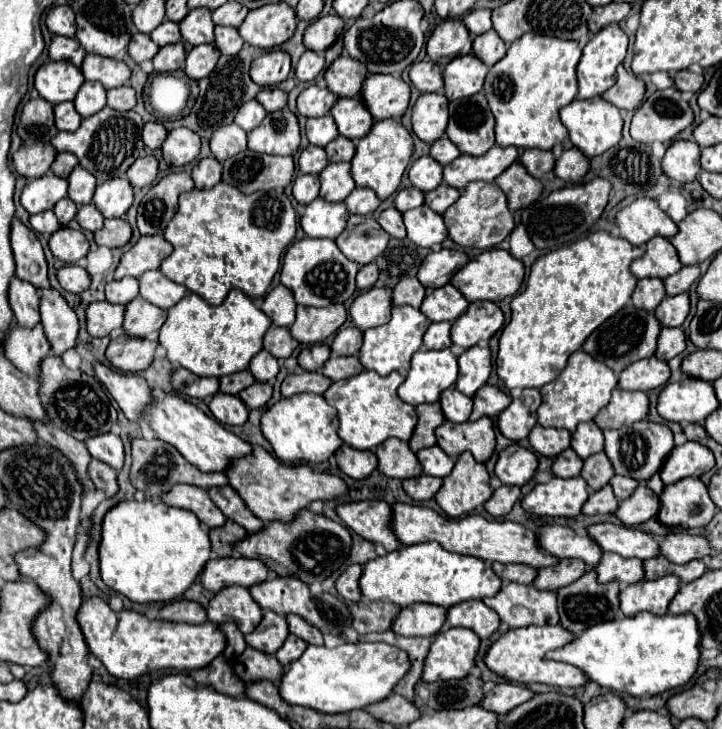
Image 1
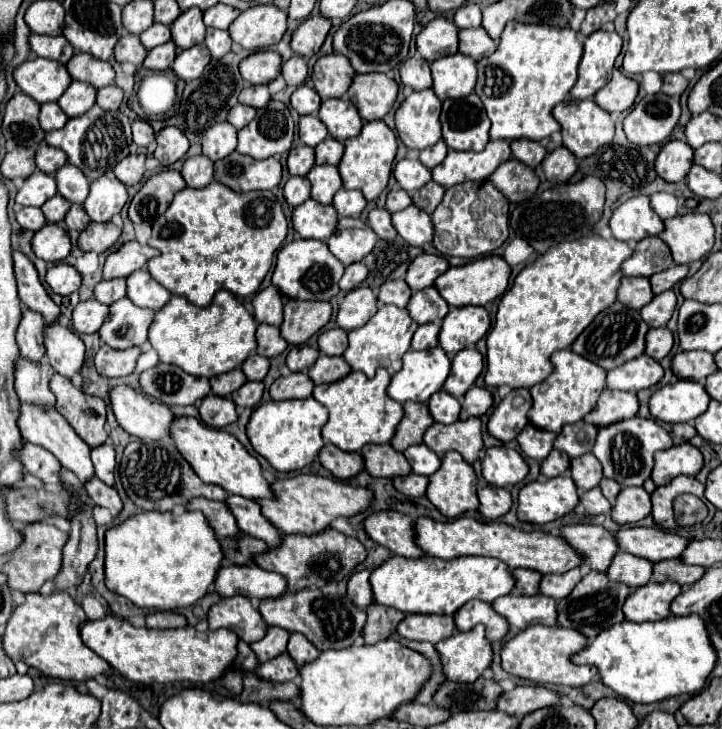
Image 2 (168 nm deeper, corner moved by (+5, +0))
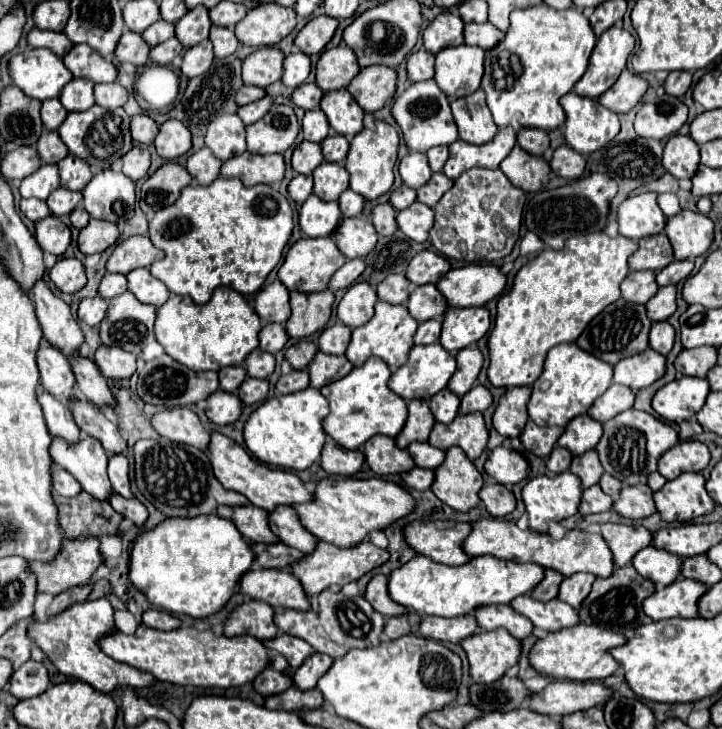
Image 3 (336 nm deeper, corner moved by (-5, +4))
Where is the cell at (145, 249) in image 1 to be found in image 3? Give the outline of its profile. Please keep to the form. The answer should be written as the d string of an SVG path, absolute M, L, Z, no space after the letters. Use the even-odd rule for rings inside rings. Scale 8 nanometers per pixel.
M132 236L116 244L112 256L106 262L106 270L128 274L130 270L140 268L140 266L148 268L152 262L162 260L162 258L164 254L152 246L148 236Z

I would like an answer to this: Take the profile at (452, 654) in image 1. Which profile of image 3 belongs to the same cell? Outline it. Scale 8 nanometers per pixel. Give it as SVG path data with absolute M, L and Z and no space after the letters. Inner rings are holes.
M490 630L490 632L480 632L474 634L466 640L460 642L468 660L470 660L470 674L474 682L482 682L482 684L492 684L498 678L502 678L506 674L508 668L516 666L520 660L520 652L522 652L522 640L510 636L510 632L506 630Z

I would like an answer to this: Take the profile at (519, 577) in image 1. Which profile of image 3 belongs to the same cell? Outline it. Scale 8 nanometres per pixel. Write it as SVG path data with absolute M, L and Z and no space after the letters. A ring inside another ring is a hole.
M546 570L546 576L544 580L534 588L534 592L530 594L534 600L540 600L540 602L548 602L548 600L554 600L558 596L558 588L562 584L562 574L554 572L554 570Z

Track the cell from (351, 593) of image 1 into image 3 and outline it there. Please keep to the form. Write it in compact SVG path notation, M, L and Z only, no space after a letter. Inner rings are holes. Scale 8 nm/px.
M378 574L370 580L368 588L366 588L366 594L364 598L372 604L374 610L378 610L382 616L386 618L392 618L392 616L402 616L402 614L408 614L408 608L396 604L390 594L388 594L388 578Z

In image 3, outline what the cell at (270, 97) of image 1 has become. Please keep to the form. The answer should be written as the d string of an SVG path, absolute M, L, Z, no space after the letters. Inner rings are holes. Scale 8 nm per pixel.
M242 86L238 92L236 92L236 104L238 106L244 106L244 104L250 104L254 100L260 100L262 96L266 96L266 92L262 88L256 88L256 86Z

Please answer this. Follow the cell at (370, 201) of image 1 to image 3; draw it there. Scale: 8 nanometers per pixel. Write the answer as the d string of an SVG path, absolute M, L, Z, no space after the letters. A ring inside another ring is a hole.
M346 188L342 192L342 196L338 198L338 204L340 204L340 212L342 216L358 216L362 212L362 206L364 206L364 198L356 192L352 192L350 188Z

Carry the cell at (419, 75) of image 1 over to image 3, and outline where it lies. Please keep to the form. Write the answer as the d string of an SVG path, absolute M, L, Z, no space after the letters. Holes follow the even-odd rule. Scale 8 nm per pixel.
M420 48L408 56L408 78L412 82L430 80L434 76L434 54Z

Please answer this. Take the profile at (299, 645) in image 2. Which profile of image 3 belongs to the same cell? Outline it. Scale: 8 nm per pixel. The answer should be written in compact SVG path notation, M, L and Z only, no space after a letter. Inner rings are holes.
M312 654L294 674L294 684L296 688L302 688L302 690L310 690L316 686L316 682L330 670L332 666L332 658L326 656L326 654Z

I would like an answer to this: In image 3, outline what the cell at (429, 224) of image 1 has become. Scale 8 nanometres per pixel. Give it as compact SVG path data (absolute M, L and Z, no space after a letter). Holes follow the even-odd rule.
M422 202L410 204L410 208L404 208L396 214L398 228L410 236L414 242L426 242L428 240L428 230L434 224L434 212Z

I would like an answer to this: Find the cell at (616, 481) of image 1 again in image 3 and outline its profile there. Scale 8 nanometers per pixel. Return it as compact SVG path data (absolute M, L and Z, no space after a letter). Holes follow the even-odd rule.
M604 474L602 478L600 478L600 488L608 494L608 496L612 496L612 500L616 500L618 498L618 494L620 494L620 488L622 488L622 482L620 480L616 480L614 476L610 476L610 474Z

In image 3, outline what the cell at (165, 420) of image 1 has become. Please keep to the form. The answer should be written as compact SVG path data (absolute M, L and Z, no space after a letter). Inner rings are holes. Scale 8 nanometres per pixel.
M212 432L212 440L210 440L210 462L212 462L212 470L214 476L220 480L220 484L226 490L234 490L244 494L254 506L264 508L266 512L274 512L276 506L296 506L296 504L304 504L314 500L314 494L310 490L306 490L304 482L286 470L278 470L278 468L270 468L266 464L258 464L242 446L238 446L232 438Z

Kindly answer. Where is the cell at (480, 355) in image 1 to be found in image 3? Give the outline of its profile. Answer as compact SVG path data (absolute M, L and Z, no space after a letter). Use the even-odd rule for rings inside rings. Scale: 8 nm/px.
M476 346L462 348L456 354L458 368L456 368L454 376L450 378L448 390L454 392L456 396L464 396L472 388L472 384L476 382L480 370L482 370L482 362L484 362L484 356L482 356L482 352Z

